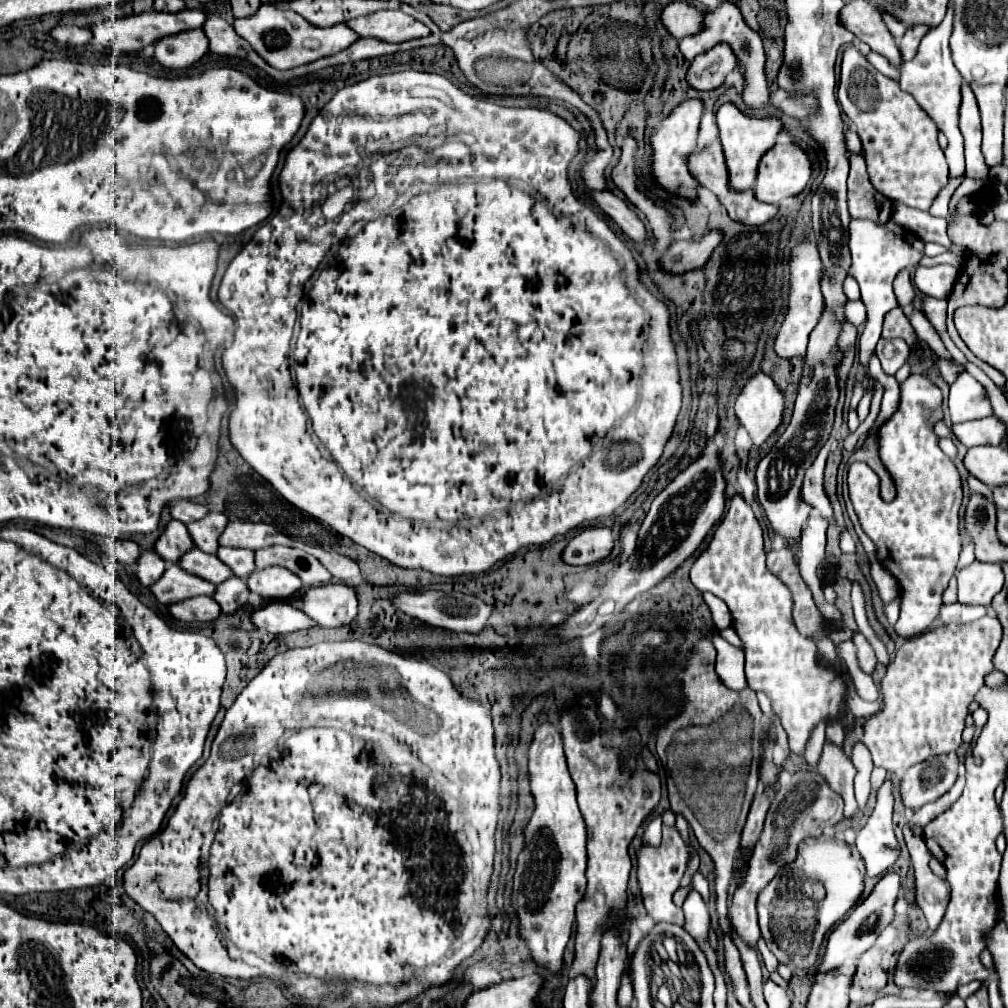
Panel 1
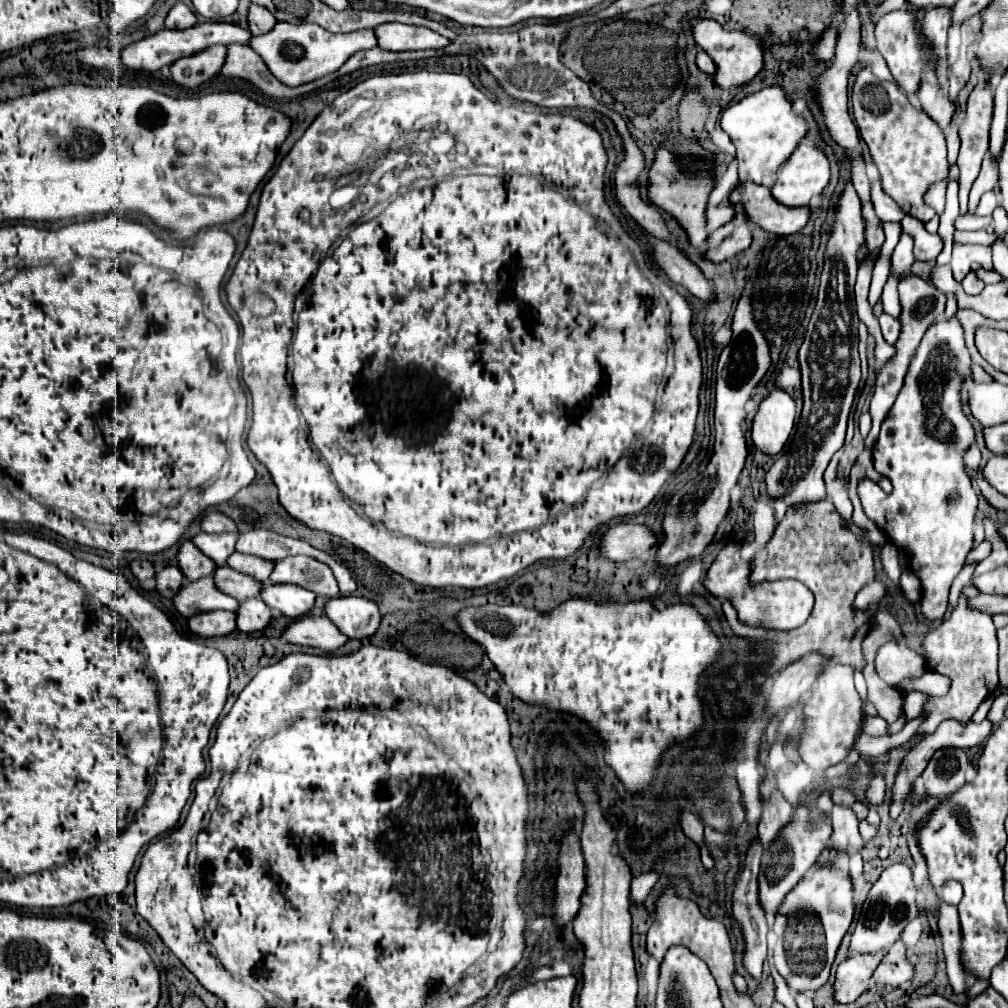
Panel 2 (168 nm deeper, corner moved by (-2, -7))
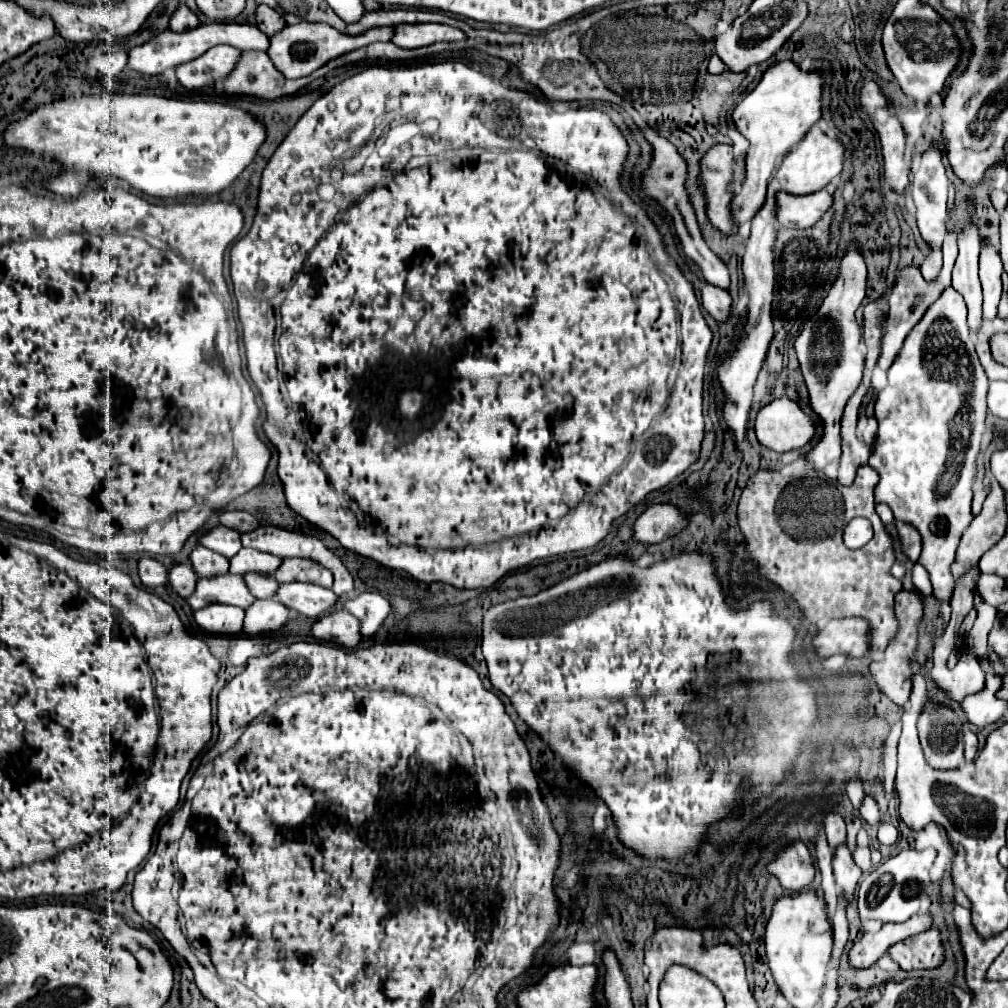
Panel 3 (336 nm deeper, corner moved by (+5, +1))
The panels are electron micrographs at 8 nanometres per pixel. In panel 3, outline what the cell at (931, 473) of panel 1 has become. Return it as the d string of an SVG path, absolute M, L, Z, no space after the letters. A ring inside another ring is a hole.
M949 286L907 334L903 348L889 368L889 382L877 394L875 402L879 432L873 444L873 456L869 458L869 466L879 474L875 502L887 504L895 520L913 524L921 532L923 552L919 564L929 572L935 598L939 600L949 600L953 592L951 564L955 562L961 536L973 520L971 488L977 476L977 454L985 432L987 386L987 374L967 328L965 300ZM957 364L969 364L971 376L931 378L931 368L957 368Z

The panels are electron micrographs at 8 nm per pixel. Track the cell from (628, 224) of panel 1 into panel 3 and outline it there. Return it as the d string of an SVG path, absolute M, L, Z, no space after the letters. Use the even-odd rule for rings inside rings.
M703 286L703 306L719 324L729 322L731 302L733 300L731 300L729 292L715 288L715 286Z

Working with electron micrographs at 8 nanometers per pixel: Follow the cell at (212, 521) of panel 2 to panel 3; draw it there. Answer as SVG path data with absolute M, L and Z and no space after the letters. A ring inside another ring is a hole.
M233 510L233 512L221 512L221 524L243 534L243 532L251 532L257 526L261 526L261 520L249 512L243 512L243 510L235 512Z

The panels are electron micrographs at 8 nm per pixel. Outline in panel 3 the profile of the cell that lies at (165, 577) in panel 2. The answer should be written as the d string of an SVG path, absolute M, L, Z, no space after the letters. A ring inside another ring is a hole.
M177 564L169 570L169 584L183 598L189 598L195 592L197 578L199 576L193 572L191 564Z

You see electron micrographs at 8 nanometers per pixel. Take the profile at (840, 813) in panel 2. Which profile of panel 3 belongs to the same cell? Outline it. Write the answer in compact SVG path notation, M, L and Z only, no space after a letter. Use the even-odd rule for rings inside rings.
M843 844L837 848L835 852L835 858L833 858L833 872L835 872L835 880L837 880L837 886L841 890L841 898L847 900L851 906L853 902L853 894L855 894L855 888L861 880L861 870L857 868L857 864L853 862L853 856L849 852L849 848Z

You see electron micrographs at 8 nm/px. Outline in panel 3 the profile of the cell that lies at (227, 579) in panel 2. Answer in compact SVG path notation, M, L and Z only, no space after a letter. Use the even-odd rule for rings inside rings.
M249 574L245 582L249 584L249 590L253 592L255 598L275 598L279 588L279 582L273 576L265 574Z

